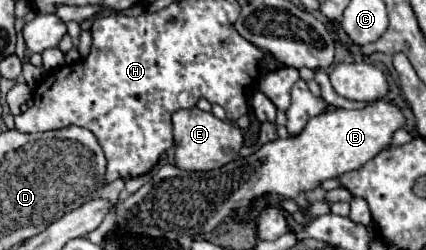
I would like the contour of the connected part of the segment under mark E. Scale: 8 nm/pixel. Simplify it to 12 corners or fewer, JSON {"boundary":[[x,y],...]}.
{"boundary":[[198,107],[172,115],[176,167],[238,157],[242,131]]}

